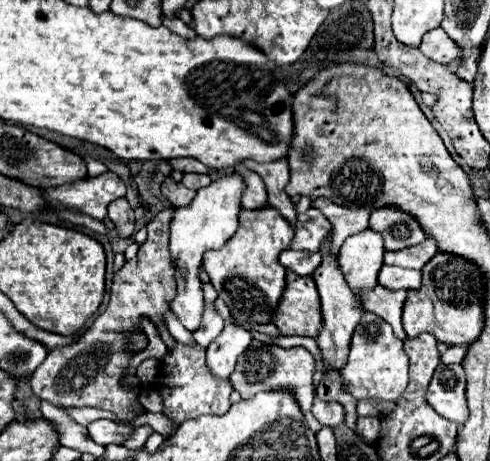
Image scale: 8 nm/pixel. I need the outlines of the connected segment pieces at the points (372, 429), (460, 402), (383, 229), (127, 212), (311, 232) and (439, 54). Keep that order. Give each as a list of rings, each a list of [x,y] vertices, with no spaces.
[[[358,418],[356,422],[356,436],[362,438],[366,444],[374,444],[378,440],[378,432],[380,432],[380,418]]]
[[[438,364],[430,380],[426,400],[442,418],[462,426],[468,418],[464,368],[460,364],[452,364],[452,366]]]
[[[382,206],[382,210],[374,210],[370,216],[370,228],[384,236],[386,250],[400,250],[426,238],[416,218],[396,210],[396,206]]]
[[[118,198],[108,206],[108,218],[116,224],[120,236],[130,236],[134,232],[134,212],[126,198]]]
[[[310,208],[304,214],[298,214],[298,226],[296,226],[296,234],[292,240],[292,248],[318,252],[320,242],[326,238],[330,228],[332,226],[330,226],[328,218],[316,208]]]
[[[434,28],[428,34],[424,34],[420,52],[436,62],[450,64],[452,60],[456,60],[460,56],[460,46],[456,46],[456,42],[452,42],[452,38],[444,30]]]

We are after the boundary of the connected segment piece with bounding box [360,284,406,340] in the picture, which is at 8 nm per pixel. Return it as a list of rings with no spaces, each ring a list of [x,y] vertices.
[[[380,284],[360,294],[360,302],[364,310],[374,312],[380,318],[384,318],[394,328],[394,334],[400,340],[406,340],[406,332],[402,330],[402,320],[400,320],[404,300],[406,300],[406,290],[384,290]]]

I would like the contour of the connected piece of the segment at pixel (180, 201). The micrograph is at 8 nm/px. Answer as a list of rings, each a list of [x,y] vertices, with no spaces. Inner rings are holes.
[[[168,176],[168,178],[164,180],[160,192],[162,192],[162,196],[166,196],[168,202],[174,204],[176,208],[178,208],[178,206],[188,206],[188,204],[194,200],[194,196],[196,196],[194,190],[186,188],[182,182],[174,182],[172,176]]]

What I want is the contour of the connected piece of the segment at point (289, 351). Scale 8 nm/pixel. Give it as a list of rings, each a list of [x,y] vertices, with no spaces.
[[[252,340],[248,350],[244,350],[244,354],[240,354],[236,370],[230,376],[230,382],[232,382],[234,390],[238,390],[244,400],[254,398],[258,392],[288,390],[296,398],[308,426],[314,432],[318,432],[320,422],[316,422],[316,418],[312,416],[312,402],[314,402],[312,376],[314,376],[314,372],[316,372],[316,360],[306,348],[300,348],[300,346],[298,348],[280,348],[280,346],[270,346],[270,344],[262,344],[258,340]]]

